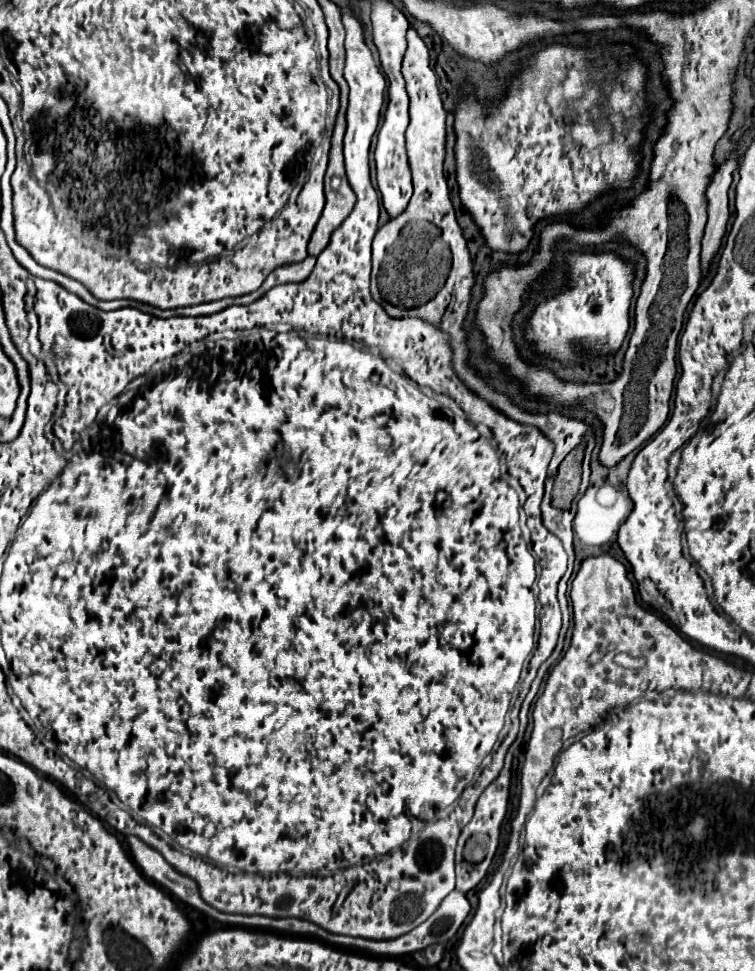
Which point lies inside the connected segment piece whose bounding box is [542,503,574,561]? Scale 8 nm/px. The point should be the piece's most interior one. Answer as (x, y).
(559, 521)

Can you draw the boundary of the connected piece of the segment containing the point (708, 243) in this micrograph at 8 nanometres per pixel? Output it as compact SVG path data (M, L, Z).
M736 155L728 159L714 175L706 197L708 197L708 221L702 237L702 251L700 251L700 267L702 267L702 279L710 271L710 263L714 255L718 253L722 245L722 237L726 233L726 223L728 223L728 187L732 183L732 173L736 171L738 161Z

